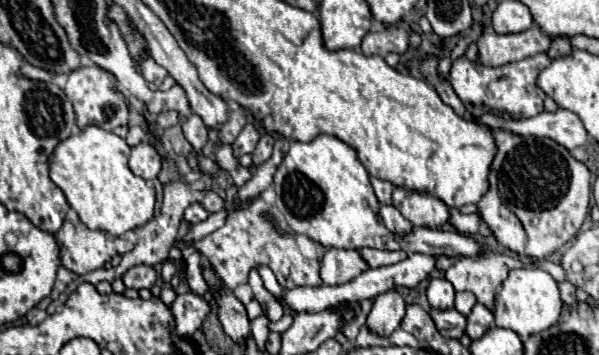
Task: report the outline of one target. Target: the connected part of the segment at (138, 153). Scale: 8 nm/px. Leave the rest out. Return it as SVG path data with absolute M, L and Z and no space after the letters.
M141 142L139 146L135 146L131 150L129 168L139 178L145 178L145 180L157 178L157 174L161 170L161 156L149 142Z

